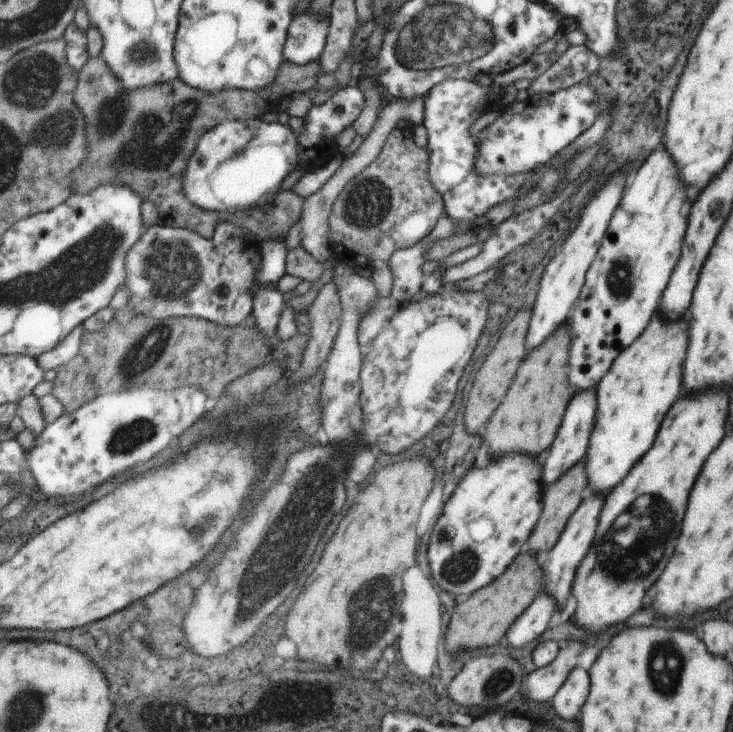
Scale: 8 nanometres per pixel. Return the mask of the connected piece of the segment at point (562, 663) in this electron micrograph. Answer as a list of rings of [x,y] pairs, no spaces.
[[[580,639],[564,640],[554,660],[526,676],[526,686],[522,688],[526,690],[524,696],[530,696],[536,702],[550,701],[567,681],[578,664],[578,656],[587,647]]]

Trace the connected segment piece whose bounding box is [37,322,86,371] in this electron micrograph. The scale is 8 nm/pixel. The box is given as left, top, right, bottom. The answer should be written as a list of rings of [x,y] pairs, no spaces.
[[[85,323],[74,328],[72,332],[65,338],[54,350],[39,356],[38,362],[42,369],[58,370],[60,366],[74,361],[79,356],[84,344],[84,335],[86,333]]]

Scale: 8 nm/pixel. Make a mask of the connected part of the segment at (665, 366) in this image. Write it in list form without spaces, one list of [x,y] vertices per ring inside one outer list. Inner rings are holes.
[[[656,314],[656,318],[651,318],[643,333],[627,347],[628,350],[624,350],[624,354],[620,354],[620,358],[616,360],[616,366],[607,370],[604,382],[599,382],[600,386],[596,386],[597,419],[591,433],[592,450],[587,450],[585,463],[593,493],[608,492],[628,474],[628,470],[644,456],[644,452],[650,450],[664,414],[682,396],[682,362],[688,348],[688,324],[684,320],[668,322]]]

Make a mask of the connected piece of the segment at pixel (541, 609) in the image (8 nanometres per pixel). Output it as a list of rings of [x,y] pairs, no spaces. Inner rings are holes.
[[[544,592],[539,593],[526,612],[508,630],[505,638],[507,647],[522,648],[534,642],[538,636],[542,636],[550,619],[558,610],[559,604],[554,597]]]

